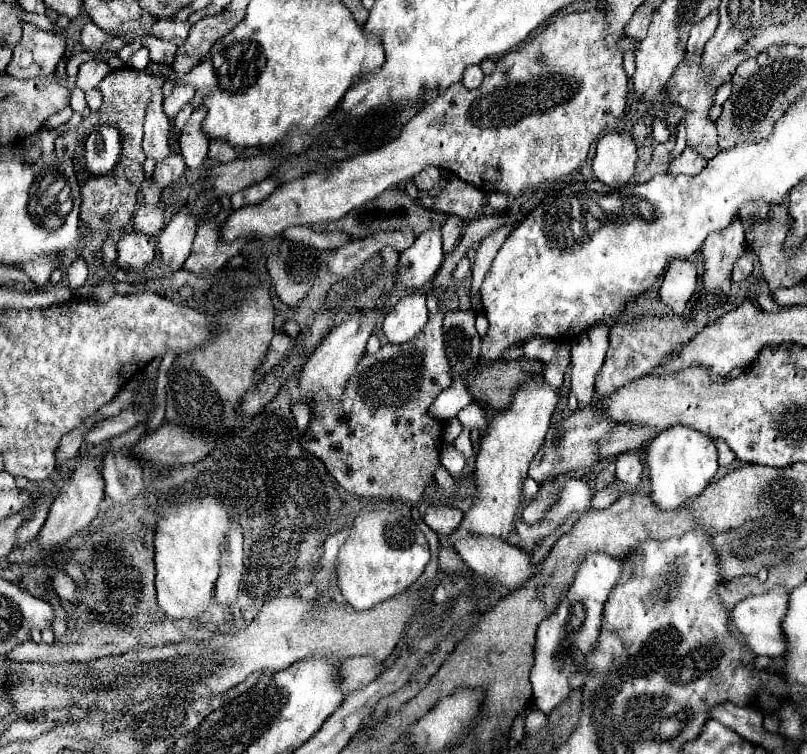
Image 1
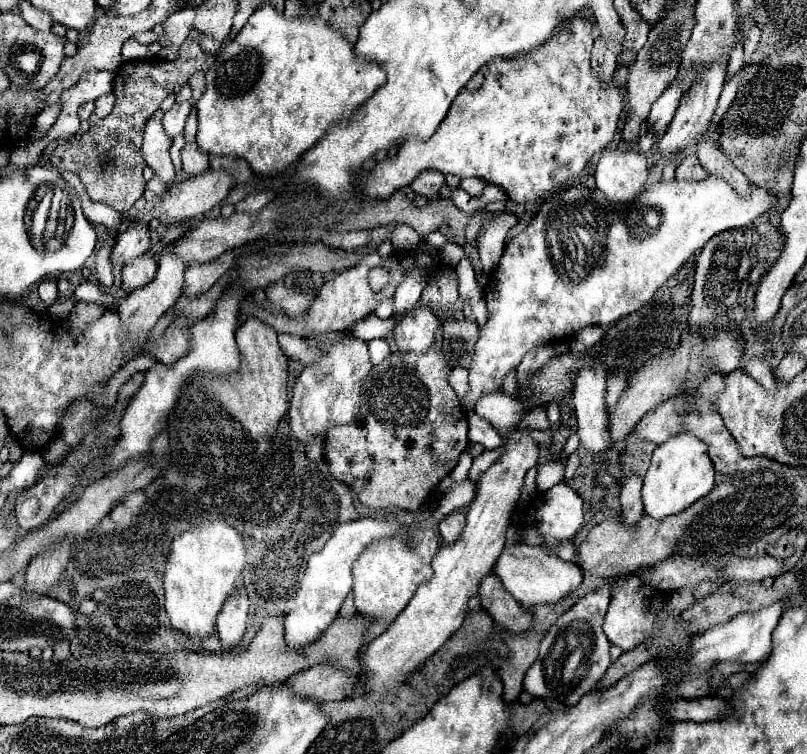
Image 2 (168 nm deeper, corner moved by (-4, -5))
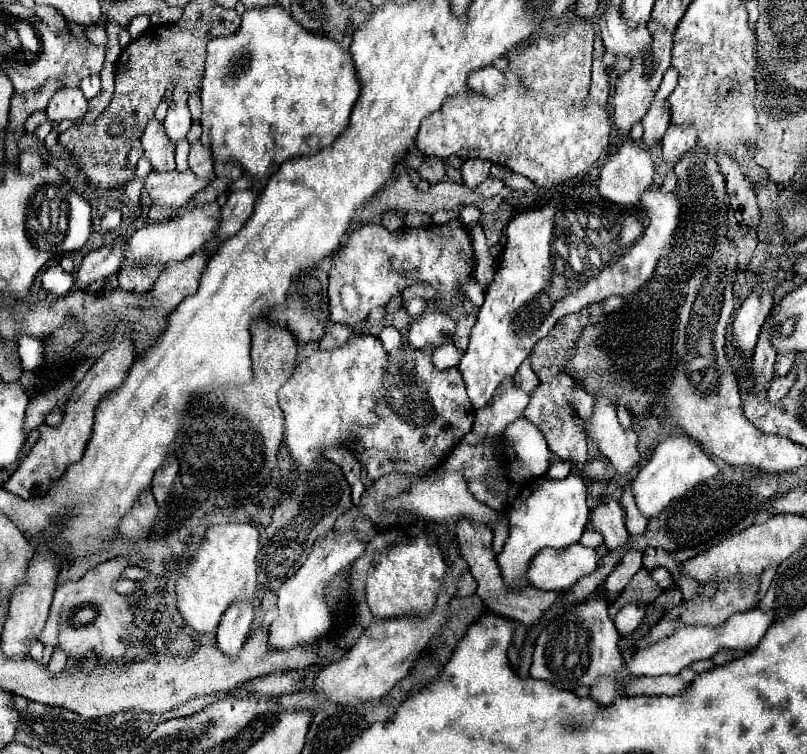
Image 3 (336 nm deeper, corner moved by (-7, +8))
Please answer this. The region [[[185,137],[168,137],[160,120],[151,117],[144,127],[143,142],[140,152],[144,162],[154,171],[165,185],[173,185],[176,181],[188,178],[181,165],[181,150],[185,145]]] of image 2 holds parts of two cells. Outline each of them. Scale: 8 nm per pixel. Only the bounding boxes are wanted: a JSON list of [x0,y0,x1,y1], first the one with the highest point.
[[140,117,177,185],[170,135,188,181]]

